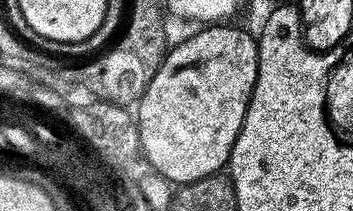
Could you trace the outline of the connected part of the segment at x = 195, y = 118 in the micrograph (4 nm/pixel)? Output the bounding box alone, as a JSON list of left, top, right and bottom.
[135,22,258,186]

